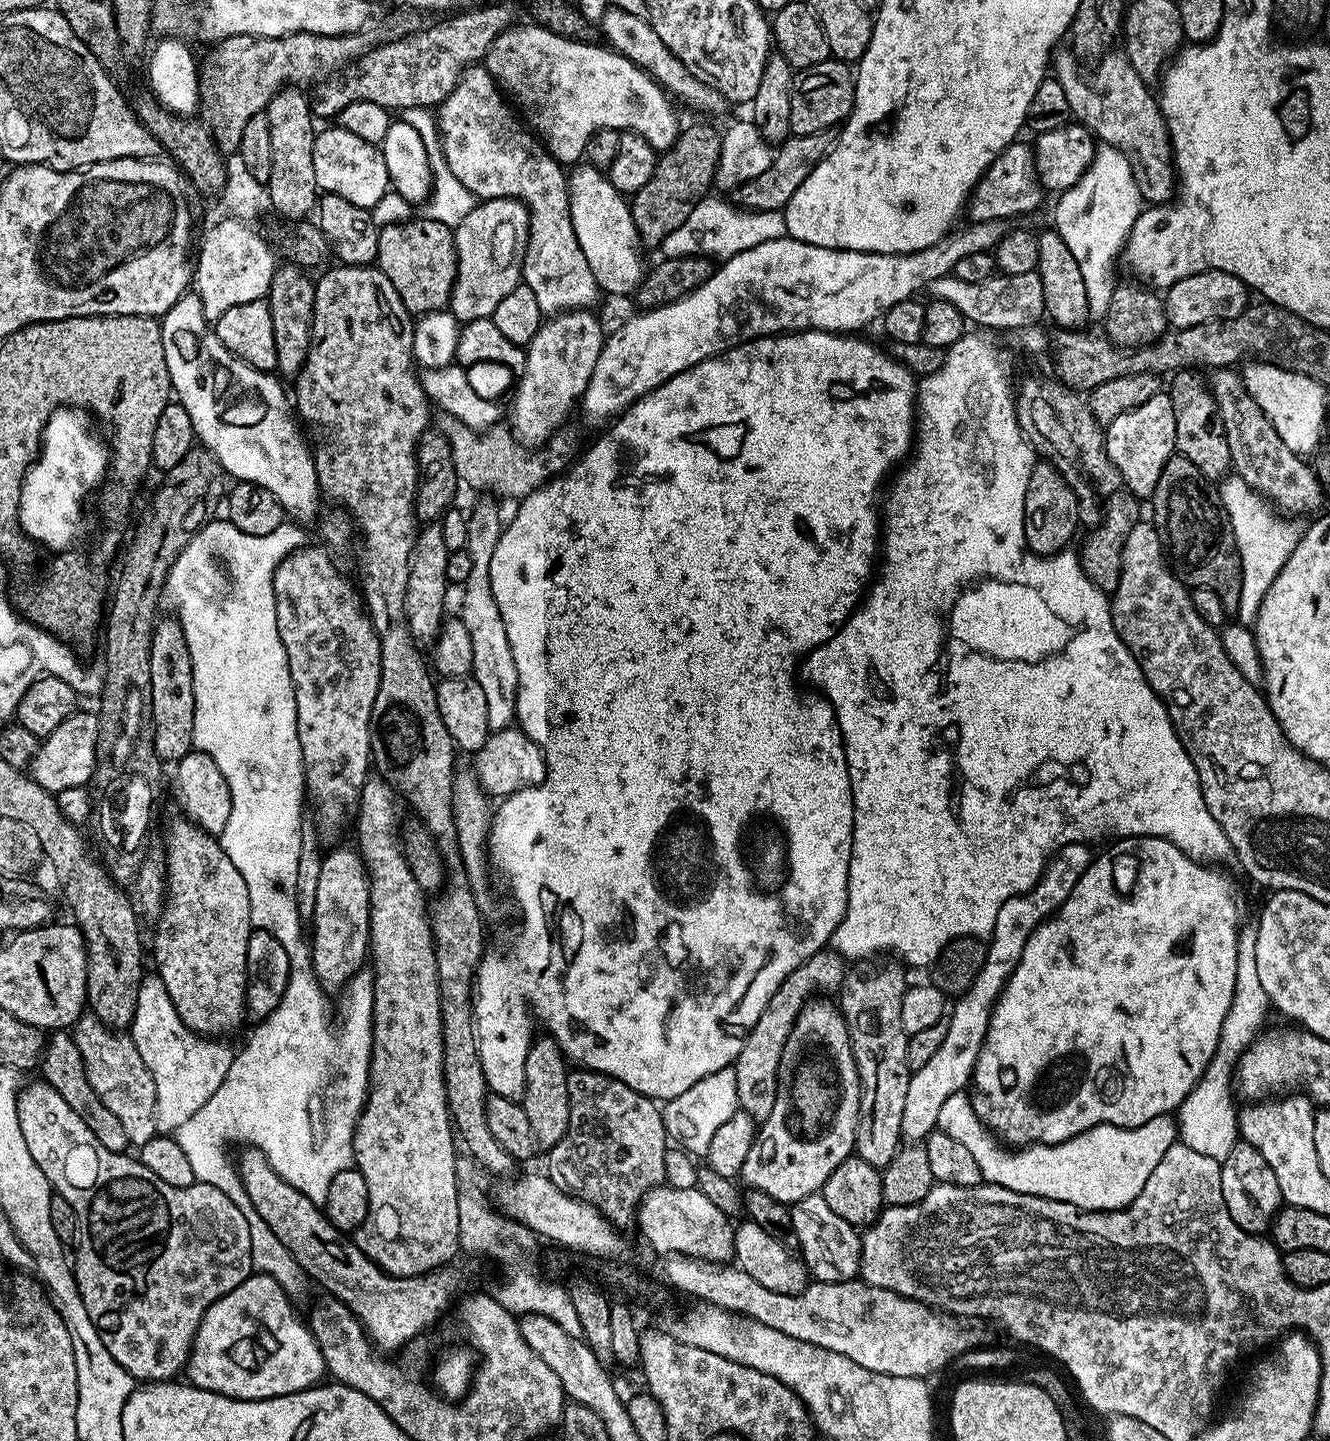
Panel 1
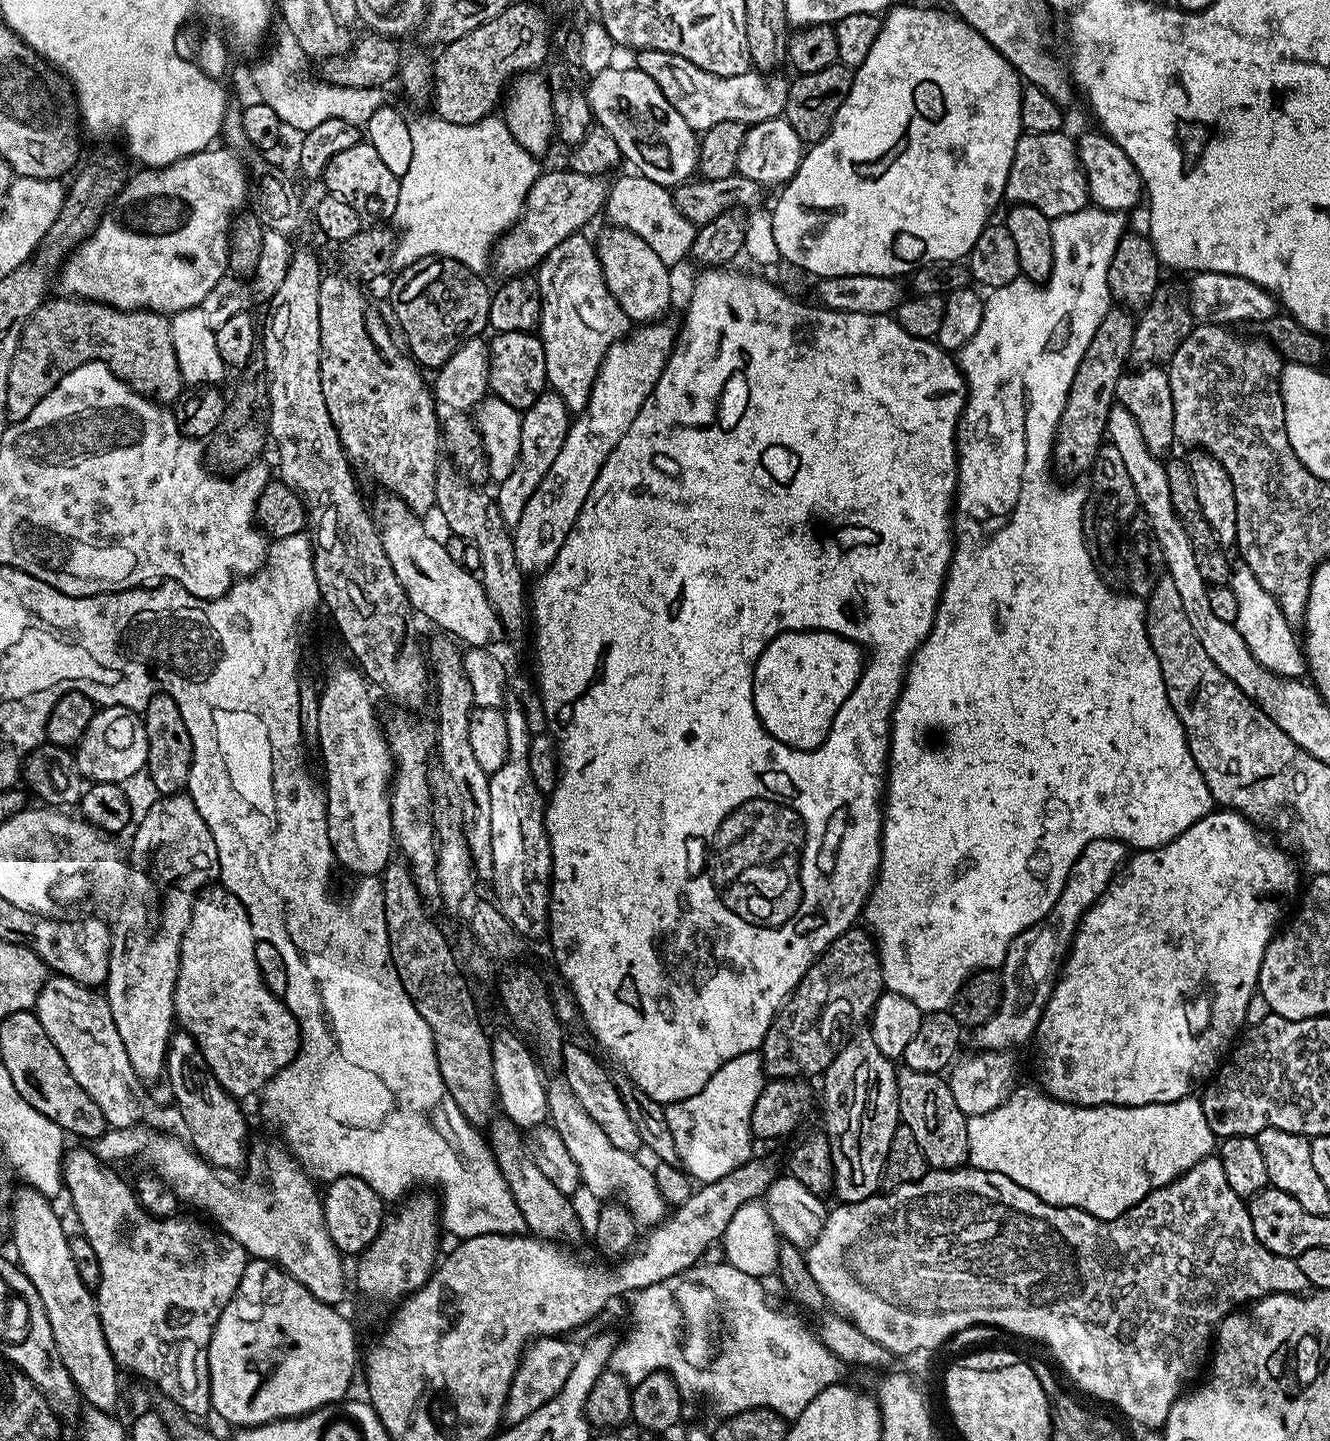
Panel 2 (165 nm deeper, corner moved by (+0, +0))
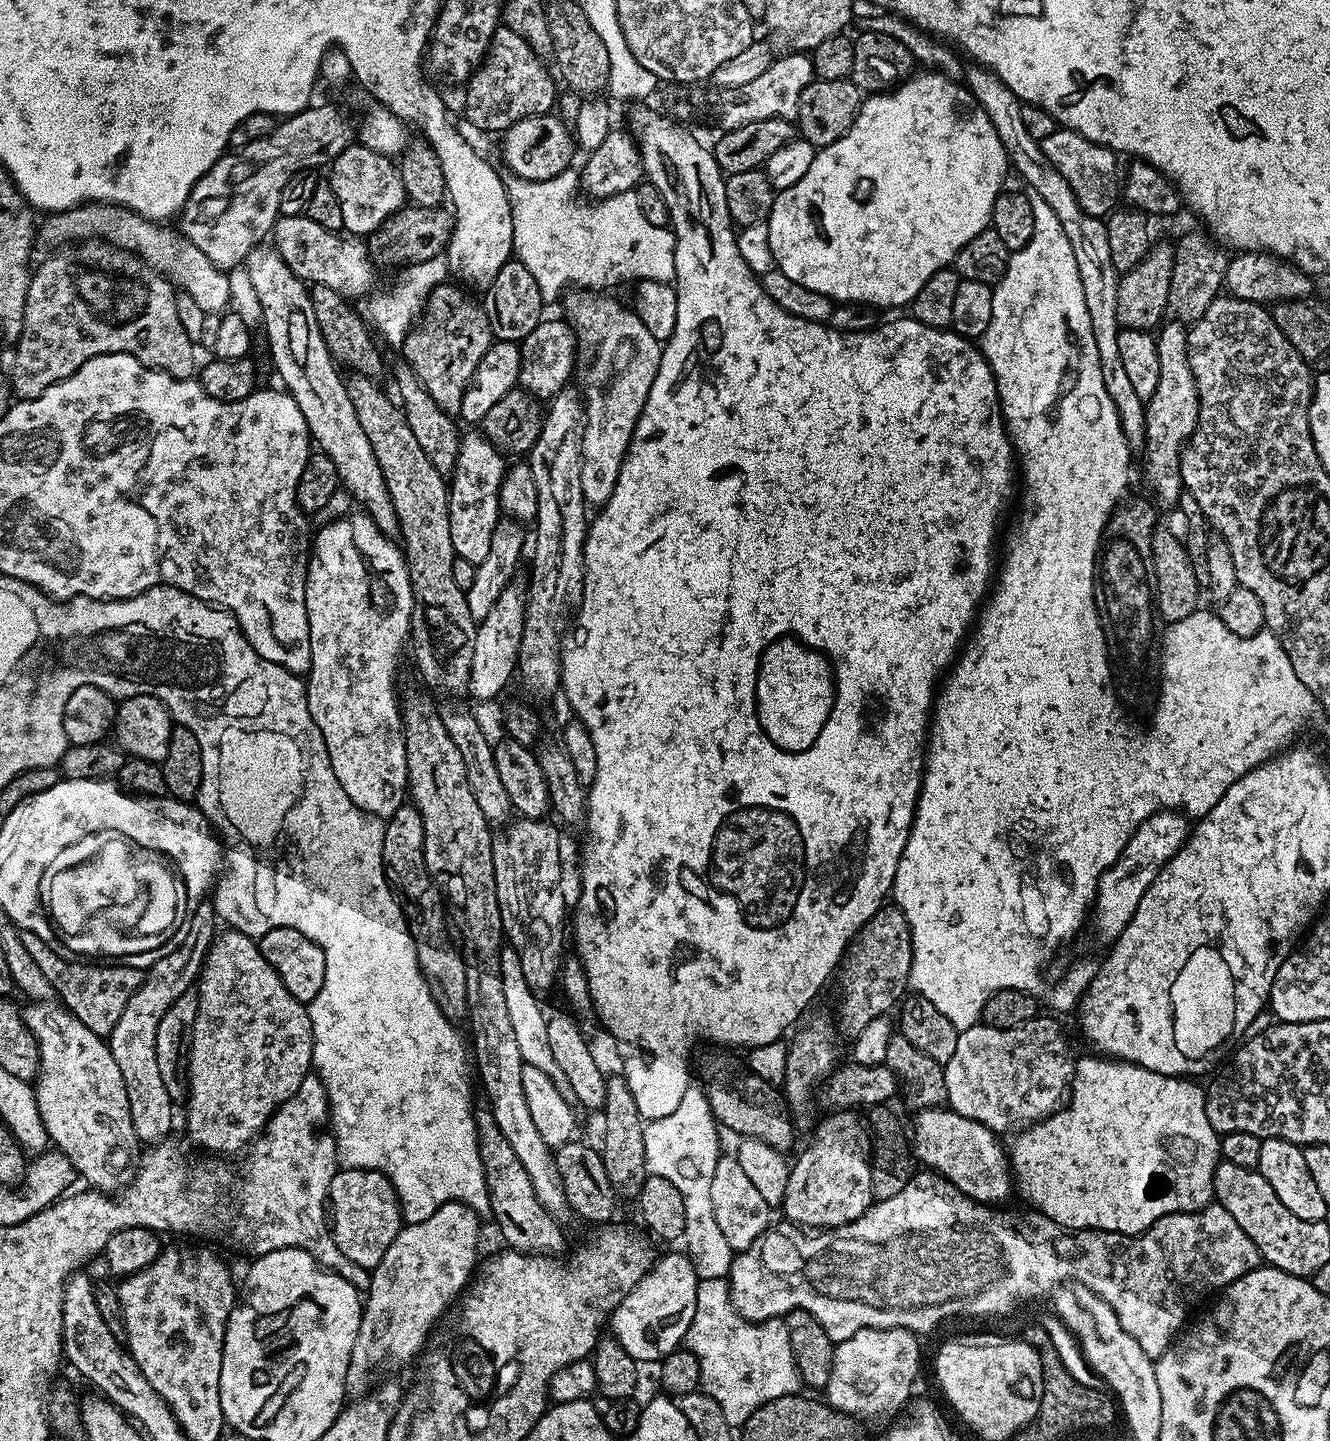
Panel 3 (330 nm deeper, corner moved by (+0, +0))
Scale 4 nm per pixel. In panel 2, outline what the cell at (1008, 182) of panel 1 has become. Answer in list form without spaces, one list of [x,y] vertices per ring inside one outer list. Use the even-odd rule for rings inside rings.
[[[1061,130],[1021,135],[1010,174],[1006,178],[1005,201],[1034,206],[1042,210],[1042,214],[1046,214],[1051,221],[1089,207],[1088,183],[1076,153],[1076,140],[1066,133],[1067,131]]]

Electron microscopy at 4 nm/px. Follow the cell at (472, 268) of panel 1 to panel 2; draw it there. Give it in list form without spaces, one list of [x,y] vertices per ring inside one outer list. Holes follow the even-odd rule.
[[[541,171],[540,176],[530,186],[528,197],[524,199],[524,210],[515,224],[496,241],[490,256],[490,264],[501,272],[501,277],[522,276],[539,269],[540,264],[566,238],[577,235],[584,227],[603,213],[610,191],[607,183],[599,176],[565,172]]]

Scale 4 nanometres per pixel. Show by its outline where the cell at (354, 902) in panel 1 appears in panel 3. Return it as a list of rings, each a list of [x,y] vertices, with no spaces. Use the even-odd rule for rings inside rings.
[[[348,514],[341,515],[339,520],[332,520],[330,523],[323,525],[319,530],[320,533],[315,533],[314,539],[310,544],[310,555],[308,558],[308,573],[306,574],[306,618],[310,626],[310,658],[312,665],[310,670],[306,673],[306,691],[308,693],[308,705],[310,706],[310,714],[314,718],[314,722],[318,726],[318,730],[322,730],[322,738],[326,742],[326,750],[330,754],[330,766],[334,770],[334,778],[338,778],[338,782],[342,782],[342,790],[346,790],[346,794],[350,794],[350,802],[354,802],[354,806],[358,806],[363,812],[368,813],[369,816],[379,816],[387,818],[397,812],[406,802],[406,793],[408,792],[408,763],[406,762],[406,742],[404,741],[404,718],[402,715],[402,700],[398,695],[396,696],[396,671],[400,668],[400,655],[406,652],[406,645],[410,640],[410,633],[412,630],[412,579],[408,573],[408,562],[405,553],[402,551],[401,545],[392,541],[393,537],[377,526],[372,517],[367,514],[359,514],[360,516],[348,516]]]

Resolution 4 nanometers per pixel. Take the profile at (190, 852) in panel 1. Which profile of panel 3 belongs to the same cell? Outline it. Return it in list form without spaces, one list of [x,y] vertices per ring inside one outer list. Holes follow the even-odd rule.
[[[224,930],[220,937],[213,942],[205,954],[202,956],[202,967],[198,972],[198,1018],[192,1027],[192,1047],[188,1049],[188,1058],[186,1067],[188,1067],[188,1076],[186,1072],[186,1101],[188,1100],[188,1132],[192,1135],[192,1140],[200,1148],[205,1148],[208,1152],[240,1152],[243,1153],[263,1132],[268,1125],[268,1119],[271,1118],[277,1108],[287,1102],[302,1086],[302,1078],[309,1075],[312,1068],[312,1023],[308,1017],[308,1009],[278,978],[278,974],[262,958],[259,943],[253,937],[242,934],[235,930]]]

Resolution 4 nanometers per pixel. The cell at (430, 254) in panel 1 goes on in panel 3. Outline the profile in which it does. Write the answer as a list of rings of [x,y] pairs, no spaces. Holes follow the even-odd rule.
[[[445,282],[432,289],[425,302],[423,313],[409,330],[404,340],[403,359],[416,372],[422,386],[438,402],[443,412],[459,413],[468,384],[478,370],[478,362],[494,343],[492,327],[483,303],[471,300],[463,287]]]

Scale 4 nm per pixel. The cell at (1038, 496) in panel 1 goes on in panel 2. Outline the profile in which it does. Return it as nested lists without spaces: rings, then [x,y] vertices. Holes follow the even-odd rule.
[[[1109,307],[1106,318],[1102,318],[1098,330],[1094,330],[1094,338],[1090,338],[1090,346],[1086,346],[1086,354],[1082,354],[1082,362],[1078,362],[1078,374],[1074,374],[1062,418],[1056,427],[1056,441],[1052,443],[1052,464],[1068,476],[1087,473],[1100,453],[1101,444],[1105,443],[1107,419],[1116,400],[1116,387],[1132,358],[1136,321],[1137,317],[1129,309]]]

